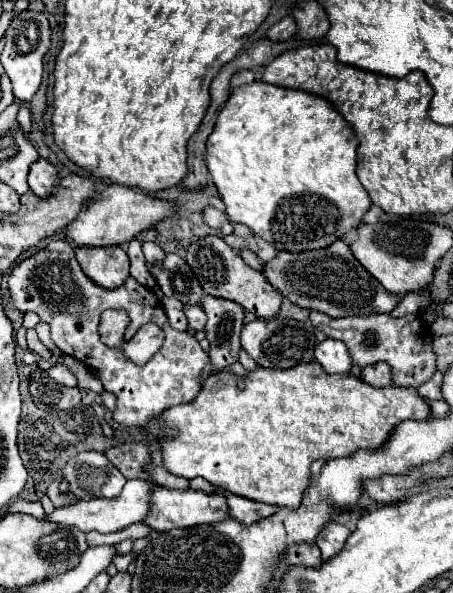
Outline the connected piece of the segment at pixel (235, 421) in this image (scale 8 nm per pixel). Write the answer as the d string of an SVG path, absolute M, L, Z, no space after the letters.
M317 362L299 364L289 370L255 368L247 376L235 376L229 370L213 372L201 386L195 400L179 406L171 406L151 420L151 426L175 428L177 436L157 438L151 432L149 438L159 444L163 452L163 468L175 476L195 478L203 476L209 484L225 488L227 492L265 502L275 506L297 508L301 496L309 484L309 466L313 460L331 460L349 456L357 448L381 446L391 428L401 420L425 420L429 418L429 406L417 396L415 388L373 388L363 380L347 374L327 374Z

